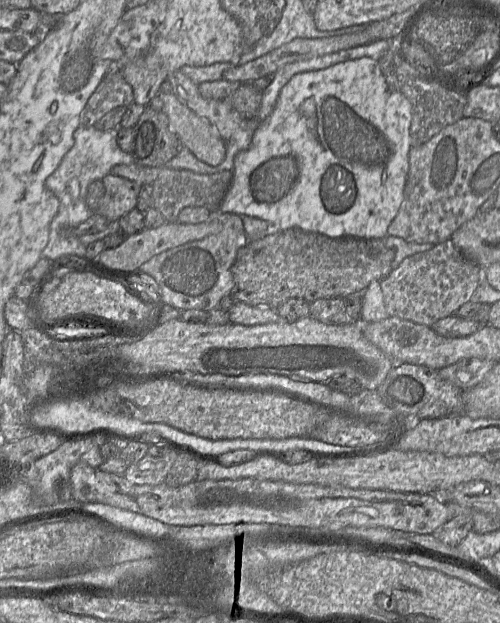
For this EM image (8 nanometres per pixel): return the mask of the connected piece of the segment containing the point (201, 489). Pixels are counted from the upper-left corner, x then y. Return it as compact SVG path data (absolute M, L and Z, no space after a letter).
M84 462L72 467L70 482L73 499L79 503L107 504L169 525L281 523L334 532L348 526L382 526L404 532L433 534L451 519L446 503L432 493L294 484L255 478L196 480L179 487L171 487L164 482L138 485L129 482L123 475L104 472Z

